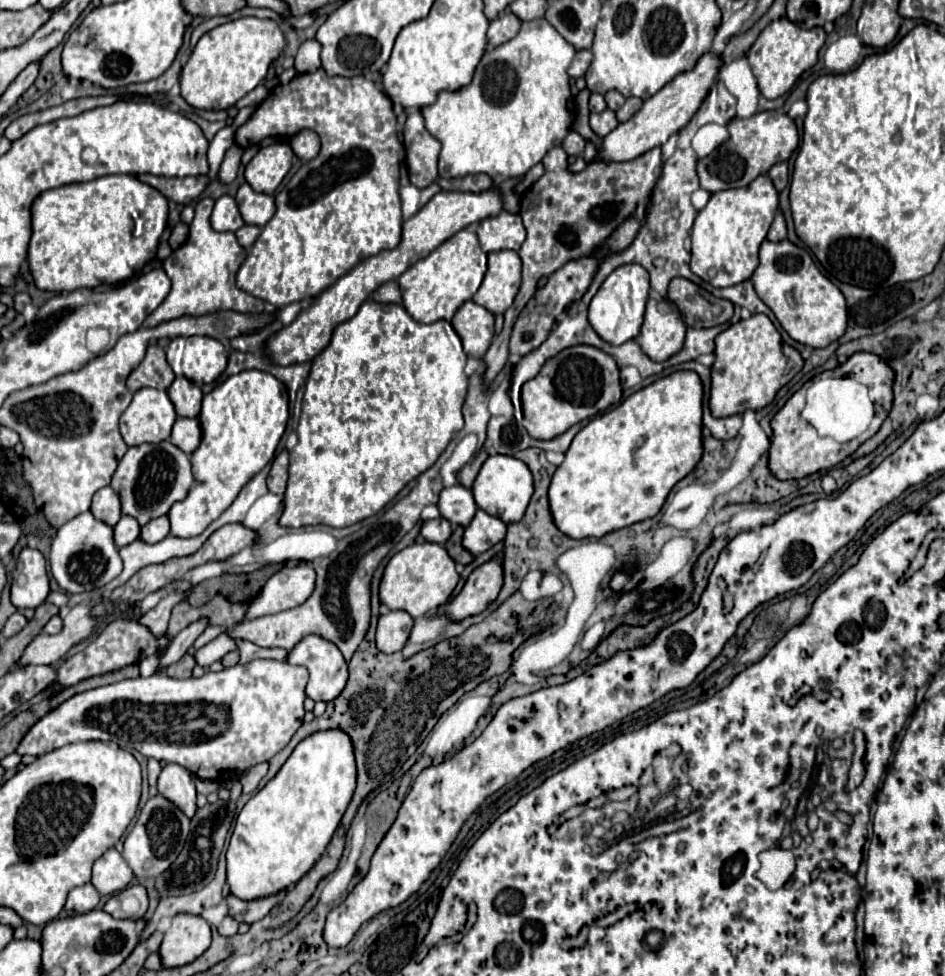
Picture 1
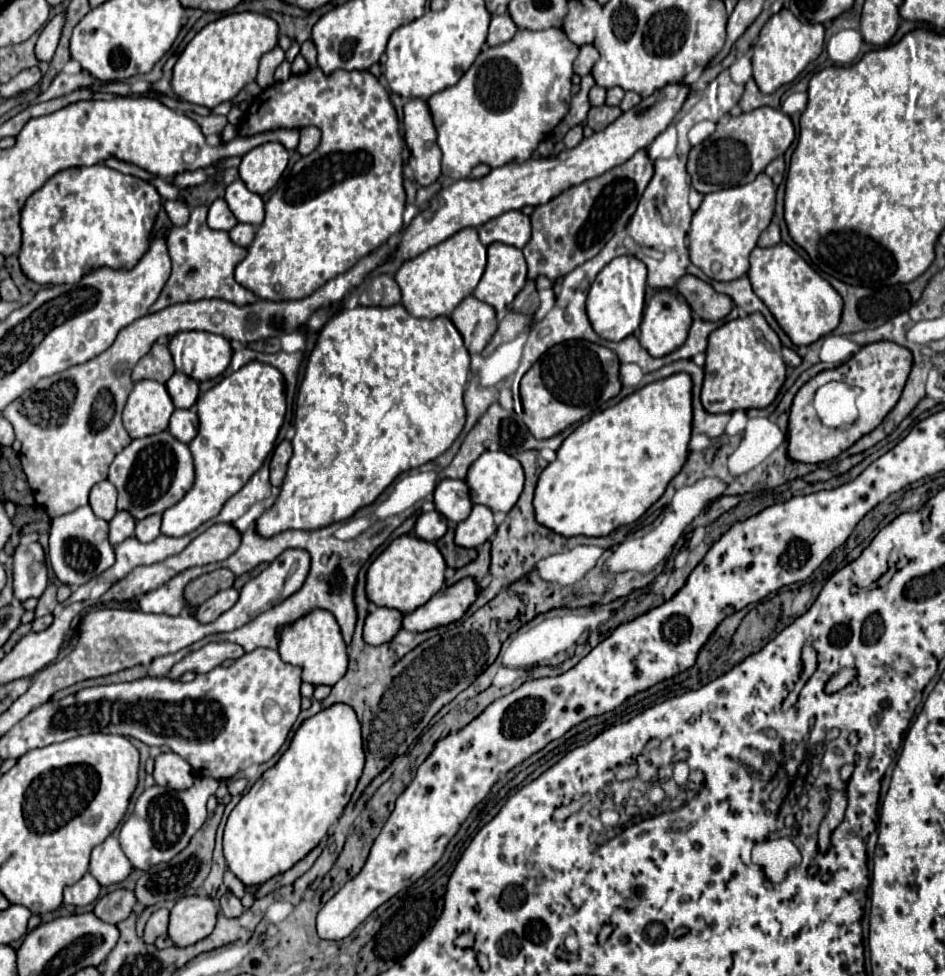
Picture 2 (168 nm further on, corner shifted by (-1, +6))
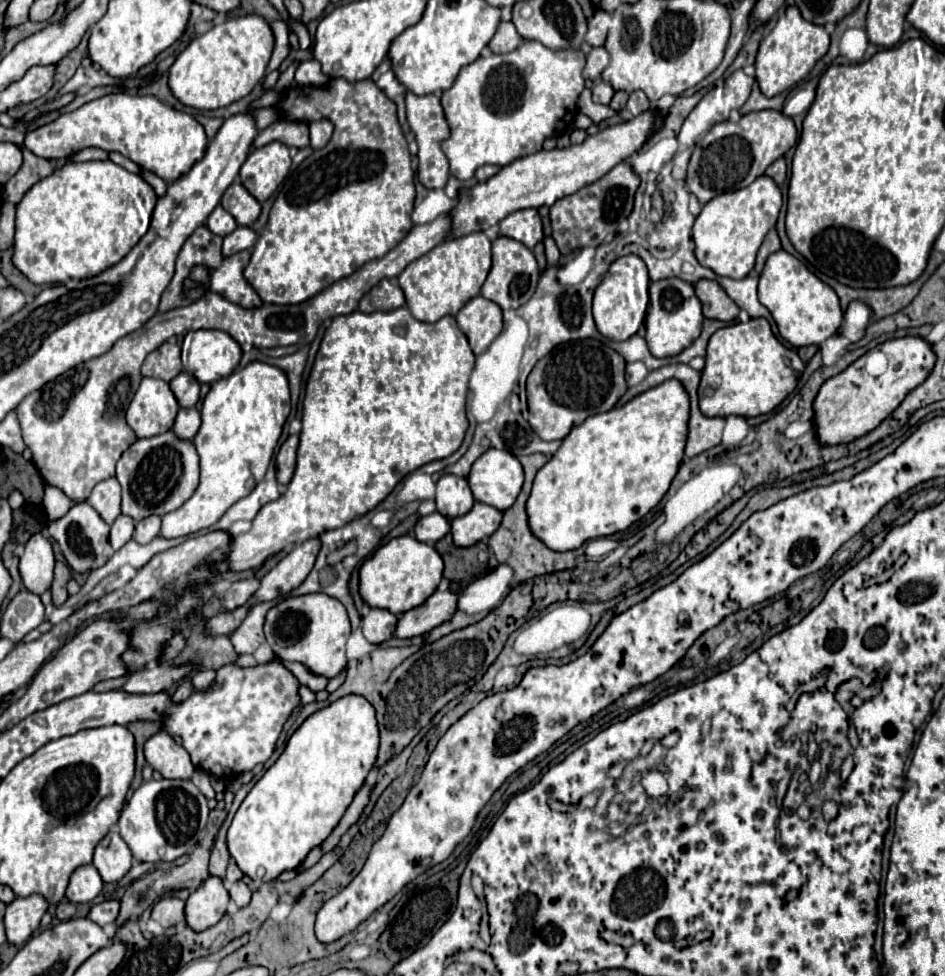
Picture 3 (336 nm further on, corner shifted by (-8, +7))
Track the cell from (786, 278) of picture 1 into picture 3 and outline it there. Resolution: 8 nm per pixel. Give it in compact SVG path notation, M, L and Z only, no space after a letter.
M786 250L768 256L758 280L758 300L770 310L780 336L794 348L822 344L842 324L842 308L836 292Z

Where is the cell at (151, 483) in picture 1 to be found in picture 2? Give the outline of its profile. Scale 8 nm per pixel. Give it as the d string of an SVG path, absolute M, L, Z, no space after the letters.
M169 431L133 439L111 463L109 481L117 487L119 493L117 509L129 511L137 521L153 513L163 513L193 487L195 471L191 451Z

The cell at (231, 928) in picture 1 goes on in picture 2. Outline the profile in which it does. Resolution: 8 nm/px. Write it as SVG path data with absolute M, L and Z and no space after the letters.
M225 893L225 895L219 899L219 907L221 907L221 913L223 913L225 917L229 917L229 919L237 919L237 917L241 917L241 913L243 913L241 901L239 901L235 895L231 895L231 893Z

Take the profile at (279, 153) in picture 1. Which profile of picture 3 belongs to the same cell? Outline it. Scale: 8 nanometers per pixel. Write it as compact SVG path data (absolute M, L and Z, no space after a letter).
M270 142L262 148L252 150L252 154L246 158L240 168L240 182L262 204L276 192L288 170L288 146L280 142Z

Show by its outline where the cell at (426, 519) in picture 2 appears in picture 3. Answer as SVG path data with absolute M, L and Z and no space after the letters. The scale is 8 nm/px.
M438 512L428 514L428 516L422 516L422 518L416 522L416 526L414 526L416 540L426 542L426 544L438 542L438 540L444 538L448 532L450 532L450 520L444 518L442 514L438 514Z

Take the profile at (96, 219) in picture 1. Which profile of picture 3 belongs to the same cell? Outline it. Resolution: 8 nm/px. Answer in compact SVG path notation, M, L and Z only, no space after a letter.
M110 160L64 162L50 176L38 180L18 202L12 262L34 284L64 284L72 278L96 276L120 262L146 234L156 200L148 182Z

